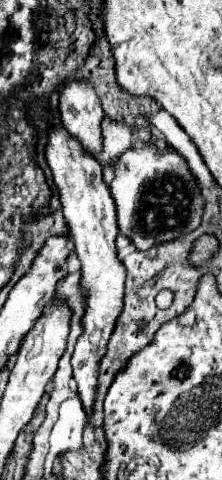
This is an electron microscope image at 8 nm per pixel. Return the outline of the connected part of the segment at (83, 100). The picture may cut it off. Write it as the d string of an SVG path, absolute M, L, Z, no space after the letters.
M66 81L60 91L60 119L82 147L94 155L102 151L100 123L104 117L98 95L88 81Z

